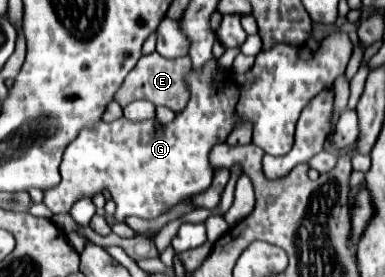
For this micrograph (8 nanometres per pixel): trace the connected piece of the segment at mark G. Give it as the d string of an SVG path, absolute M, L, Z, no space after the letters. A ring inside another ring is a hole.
M331 33L327 39L321 41L319 49L313 51L309 59L301 59L299 55L301 45L287 45L287 43L275 43L271 49L261 51L256 56L255 64L240 83L231 72L217 63L217 59L205 63L201 69L191 69L185 77L185 85L189 89L189 103L187 107L175 115L175 119L167 125L159 123L155 117L147 121L129 121L125 117L113 121L113 123L99 123L97 129L83 129L77 139L65 149L63 163L61 163L61 183L49 191L45 191L45 205L53 213L69 213L75 201L89 197L93 199L97 193L109 191L117 205L117 221L123 221L127 215L135 215L141 219L155 219L165 209L175 207L177 203L191 199L193 195L205 191L211 185L213 179L213 167L209 163L209 153L213 145L223 143L229 133L241 125L251 123L253 125L253 143L261 147L267 155L285 155L293 147L293 133L295 123L303 111L303 107L319 93L325 85L333 85L333 81L339 77L339 73L345 73L345 67L349 63L353 45L347 33Z

